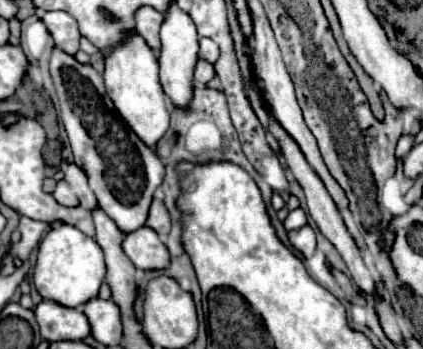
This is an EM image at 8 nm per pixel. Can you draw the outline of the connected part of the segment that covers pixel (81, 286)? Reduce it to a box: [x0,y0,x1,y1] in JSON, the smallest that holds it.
[33,224,105,308]

